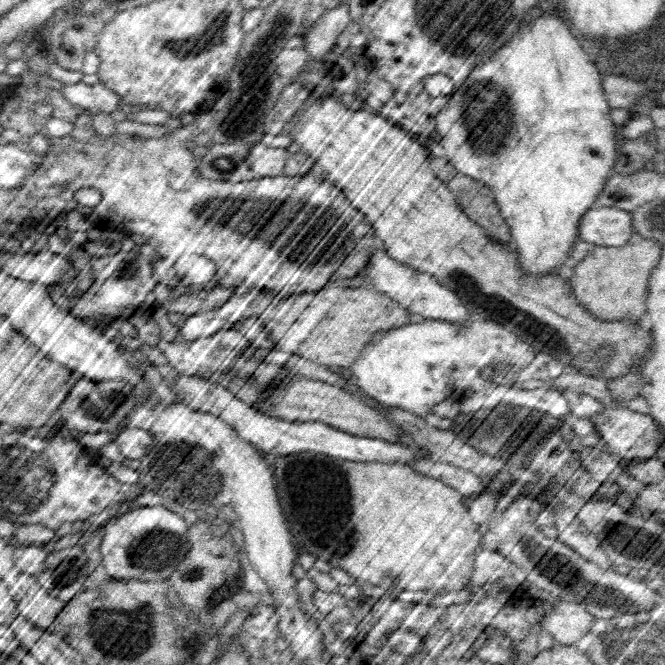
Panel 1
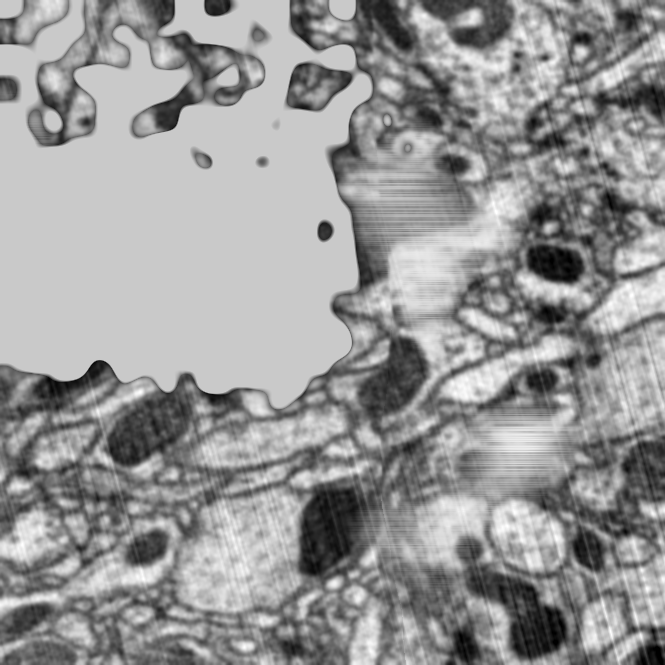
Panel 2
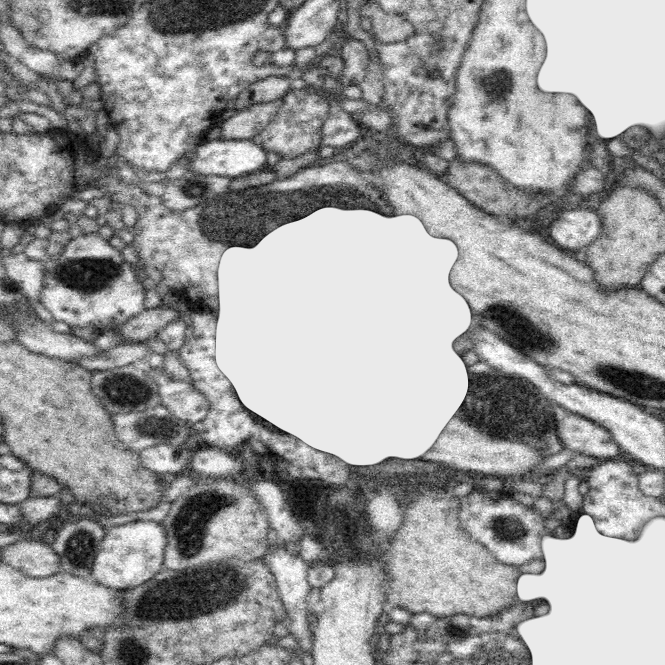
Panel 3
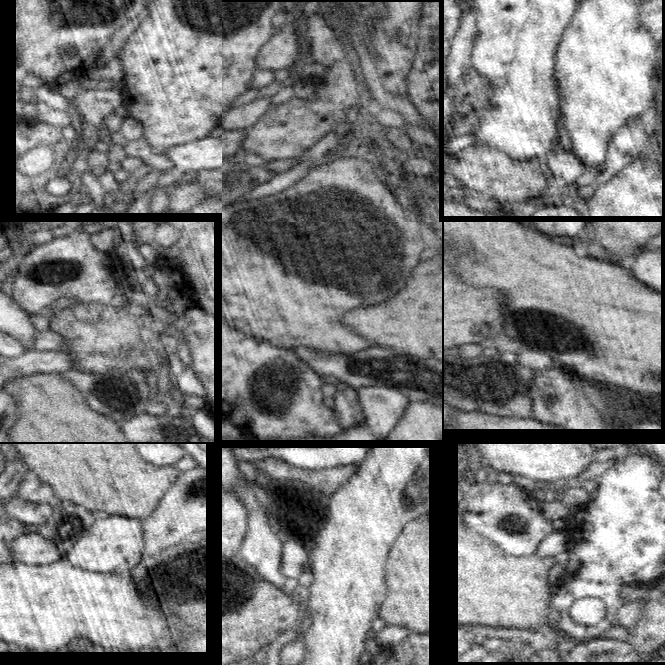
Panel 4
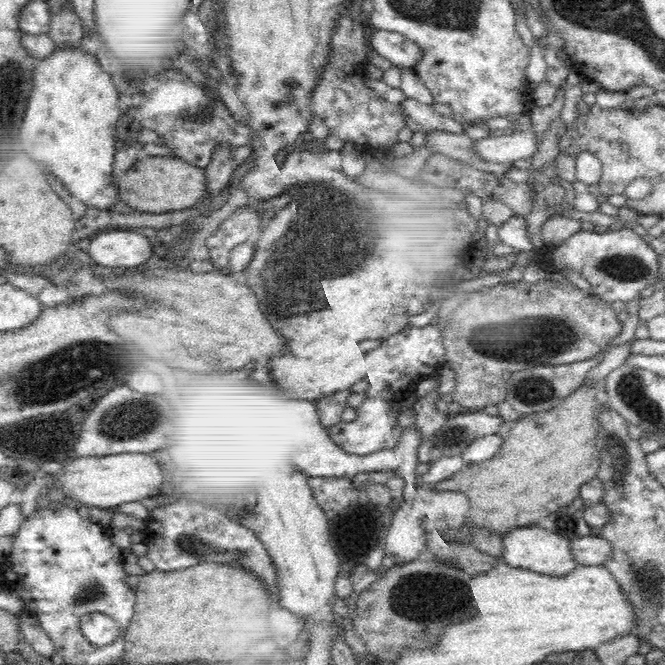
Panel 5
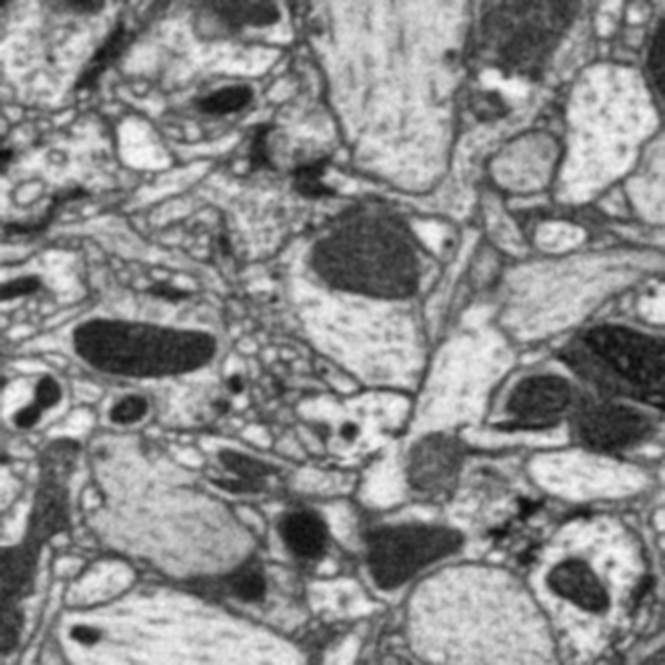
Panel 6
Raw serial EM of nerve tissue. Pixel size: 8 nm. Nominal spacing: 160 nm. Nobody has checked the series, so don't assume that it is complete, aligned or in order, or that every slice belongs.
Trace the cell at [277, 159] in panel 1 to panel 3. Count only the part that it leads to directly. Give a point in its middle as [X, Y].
[233, 158]

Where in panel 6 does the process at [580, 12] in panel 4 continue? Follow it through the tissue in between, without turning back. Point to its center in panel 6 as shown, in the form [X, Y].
[609, 112]

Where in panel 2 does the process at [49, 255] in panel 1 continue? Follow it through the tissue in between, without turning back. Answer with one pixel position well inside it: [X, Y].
[657, 244]

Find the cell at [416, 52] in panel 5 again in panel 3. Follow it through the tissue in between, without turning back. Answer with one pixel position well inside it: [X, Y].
[313, 22]

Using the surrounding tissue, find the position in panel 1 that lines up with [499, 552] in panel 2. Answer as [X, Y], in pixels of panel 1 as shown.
[164, 563]

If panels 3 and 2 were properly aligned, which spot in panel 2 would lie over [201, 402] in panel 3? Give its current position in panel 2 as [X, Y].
[462, 391]

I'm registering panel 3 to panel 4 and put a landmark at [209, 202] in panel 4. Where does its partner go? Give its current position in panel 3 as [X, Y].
[194, 211]

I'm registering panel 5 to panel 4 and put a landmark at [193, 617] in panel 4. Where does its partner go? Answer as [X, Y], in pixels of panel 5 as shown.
[462, 644]

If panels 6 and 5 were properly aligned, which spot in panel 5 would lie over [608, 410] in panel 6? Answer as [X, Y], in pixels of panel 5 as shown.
[50, 421]

